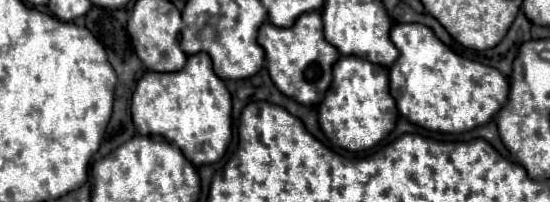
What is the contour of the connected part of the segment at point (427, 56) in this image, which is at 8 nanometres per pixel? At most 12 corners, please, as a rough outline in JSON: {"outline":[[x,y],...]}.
{"outline":[[399,23],[389,69],[399,113],[465,133],[507,103],[495,67],[429,27]]}

